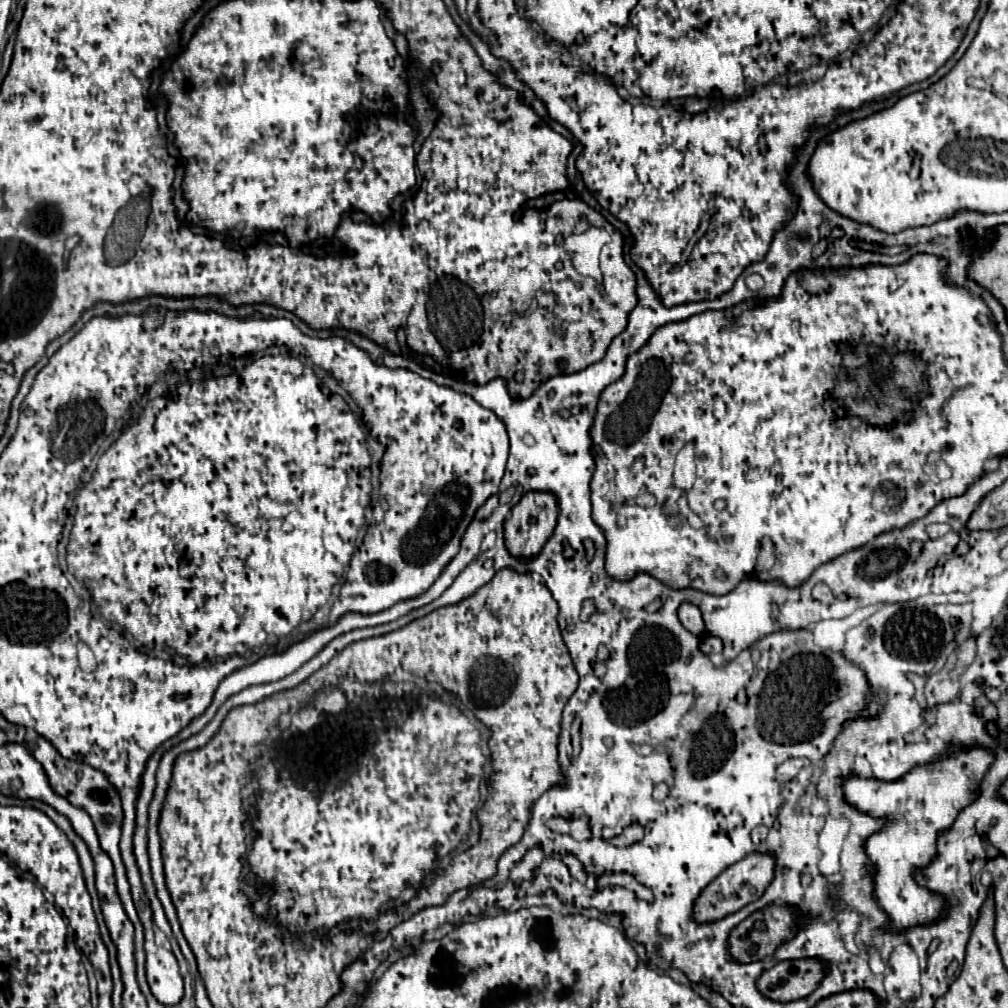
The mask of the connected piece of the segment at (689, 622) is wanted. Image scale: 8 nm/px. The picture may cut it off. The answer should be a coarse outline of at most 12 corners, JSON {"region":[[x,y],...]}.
{"region":[[696,605],[678,609],[680,623],[690,633],[704,633],[702,613]]}

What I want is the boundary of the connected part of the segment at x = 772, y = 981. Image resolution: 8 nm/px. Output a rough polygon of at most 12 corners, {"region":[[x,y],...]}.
{"region":[[816,959],[782,961],[758,979],[778,1003],[808,997],[824,977]]}

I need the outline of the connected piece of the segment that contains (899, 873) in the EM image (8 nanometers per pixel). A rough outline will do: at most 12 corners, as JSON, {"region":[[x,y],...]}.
{"region":[[952,745],[898,781],[844,779],[884,827],[864,841],[874,897],[900,933],[946,917],[914,875],[978,799],[994,759]]}

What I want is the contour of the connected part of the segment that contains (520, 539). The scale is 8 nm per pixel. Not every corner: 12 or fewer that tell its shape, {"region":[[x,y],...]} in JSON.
{"region":[[528,491],[504,523],[506,547],[534,557],[554,533],[558,499]]}

